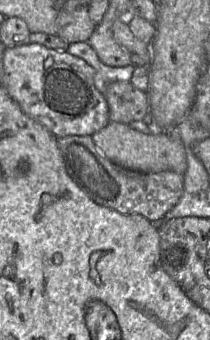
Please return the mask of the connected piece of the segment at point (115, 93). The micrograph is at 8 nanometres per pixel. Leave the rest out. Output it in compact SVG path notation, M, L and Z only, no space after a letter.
M114 81L104 92L109 108L110 122L129 124L135 120L151 123L147 91L136 88L131 81Z

